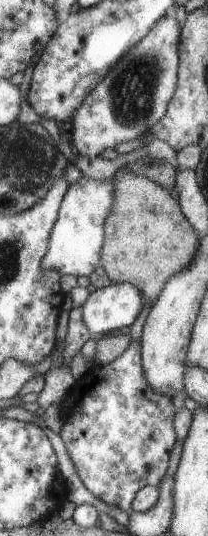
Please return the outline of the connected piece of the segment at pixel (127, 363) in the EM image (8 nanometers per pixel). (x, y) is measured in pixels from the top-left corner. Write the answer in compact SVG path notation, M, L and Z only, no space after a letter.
M140 340L131 342L128 347L117 358L109 361L105 364L93 365L92 369L88 370L80 379L75 379L73 384L65 394L66 398L60 401L60 406L70 406L63 415L63 421L61 423L60 432L57 433L60 439L63 441L64 447L68 452L70 461L76 471L76 475L80 478L84 487L92 493L93 497L97 497L102 500L102 503L108 503L108 505L116 505L118 509L130 513L130 507L133 503L133 497L142 486L148 486L160 482L164 477L164 471L166 471L166 463L168 463L168 453L170 453L170 447L174 443L177 435L174 435L172 429L172 415L174 415L174 407L170 403L170 399L166 397L166 394L157 392L145 379L143 374L143 367L141 366L141 343Z

